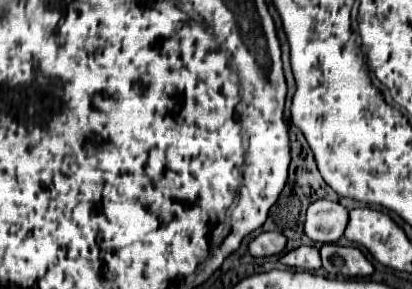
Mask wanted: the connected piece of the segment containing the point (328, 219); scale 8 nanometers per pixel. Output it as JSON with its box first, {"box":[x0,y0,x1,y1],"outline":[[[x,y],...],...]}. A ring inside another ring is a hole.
{"box":[306,201,348,243],"outline":[[[316,201],[306,213],[306,235],[318,243],[336,243],[348,223],[348,211],[340,203]]]}

